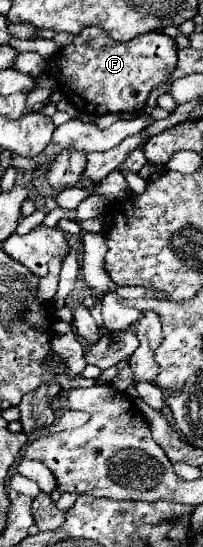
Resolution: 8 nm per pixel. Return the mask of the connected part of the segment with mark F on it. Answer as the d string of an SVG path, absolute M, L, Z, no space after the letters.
M86 26L70 46L50 58L48 72L52 76L54 64L60 70L62 94L80 114L100 116L108 112L140 112L150 90L162 84L174 70L176 42L160 32L148 32L128 42L114 42L100 26Z

